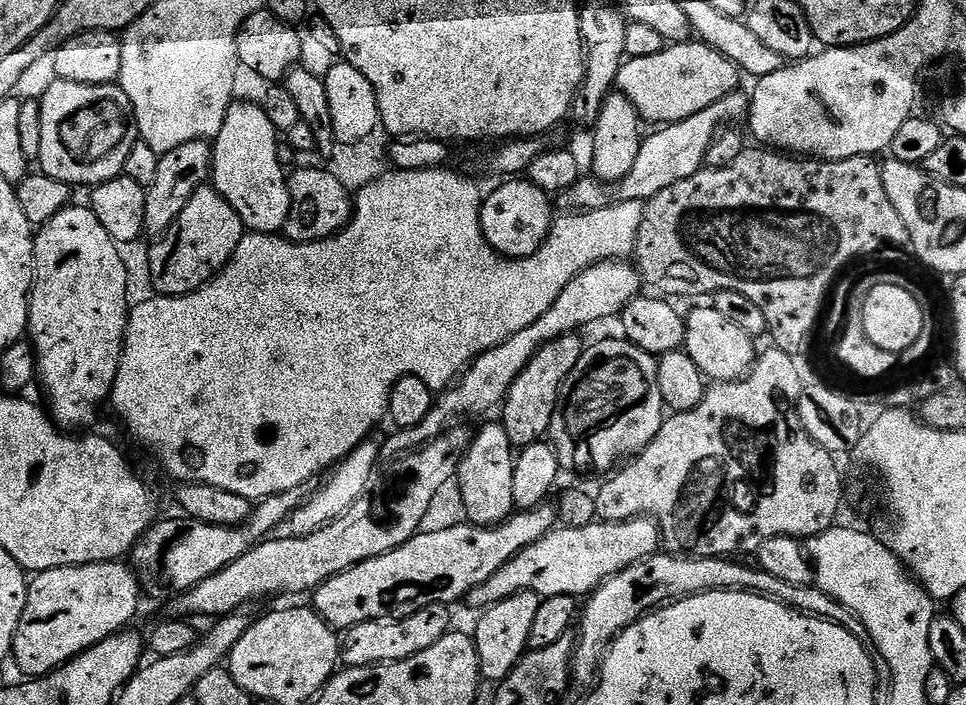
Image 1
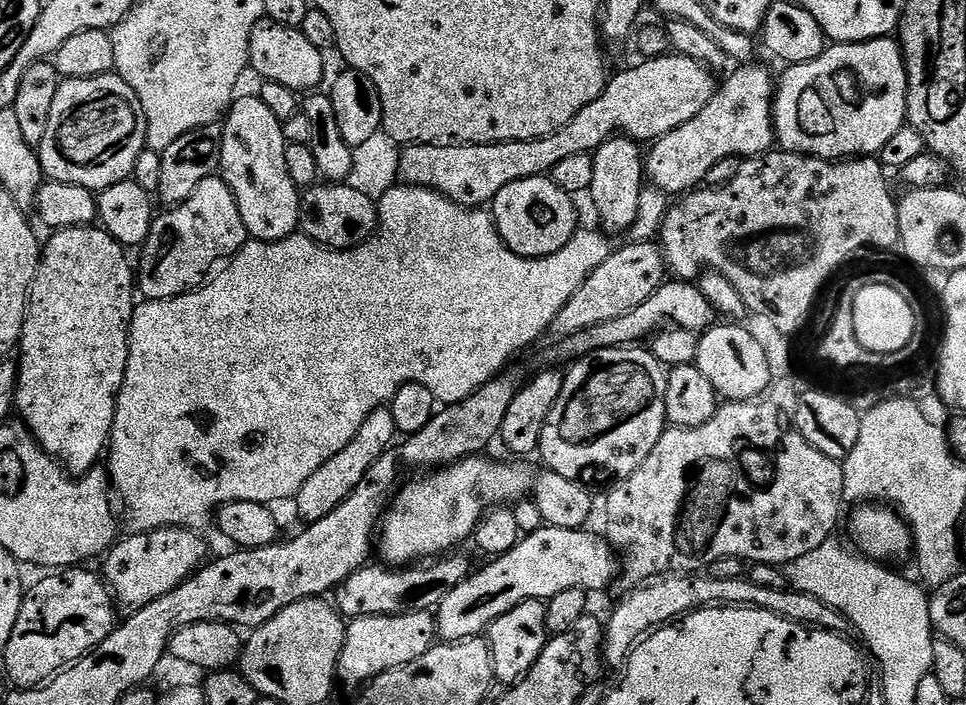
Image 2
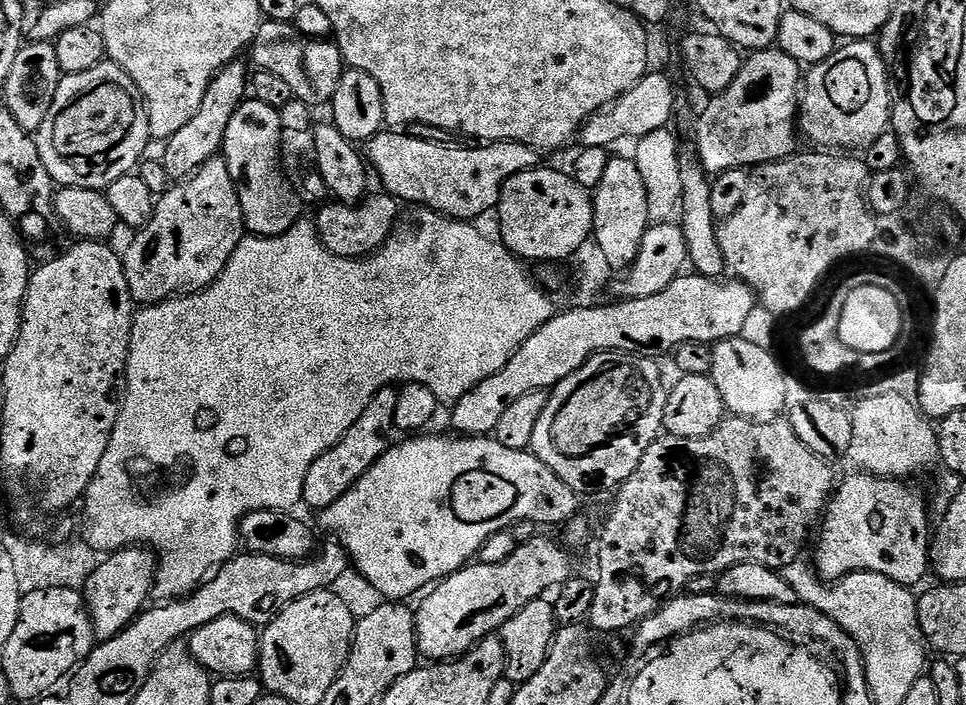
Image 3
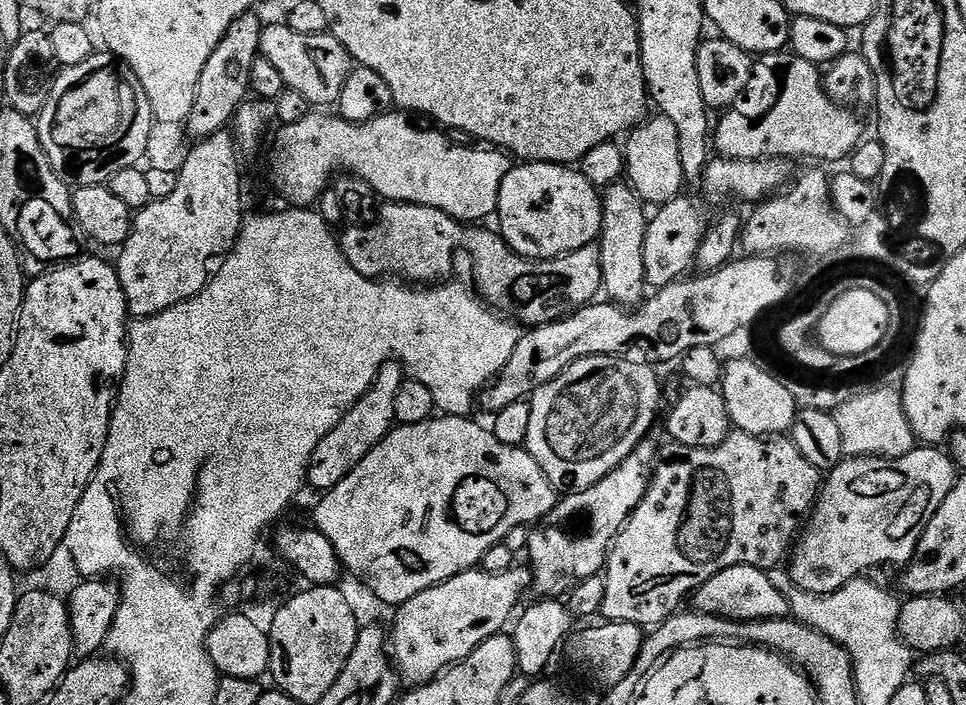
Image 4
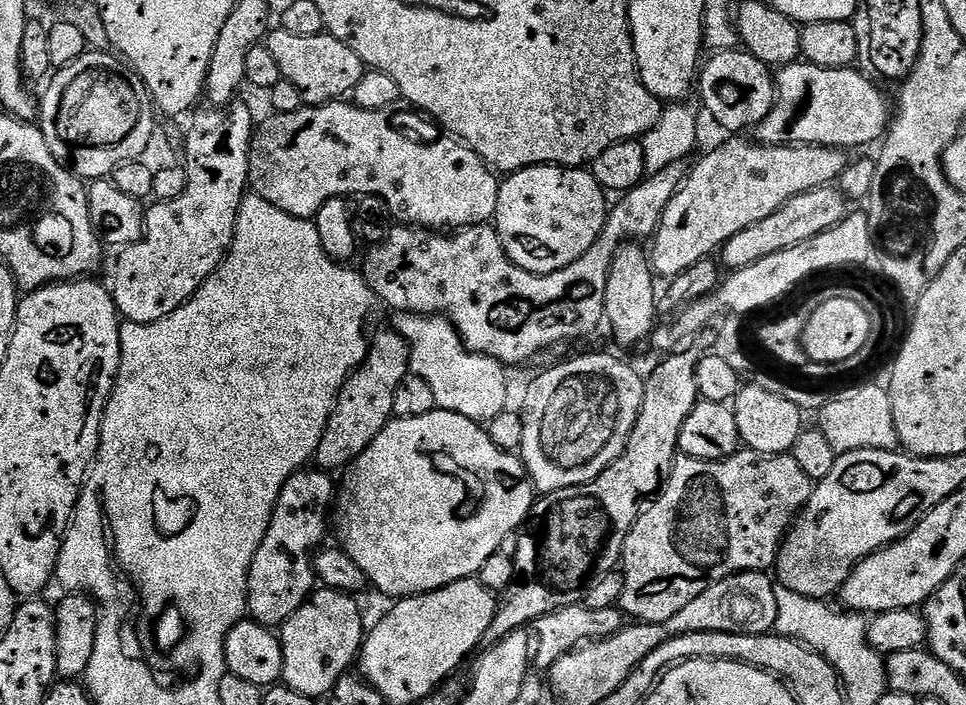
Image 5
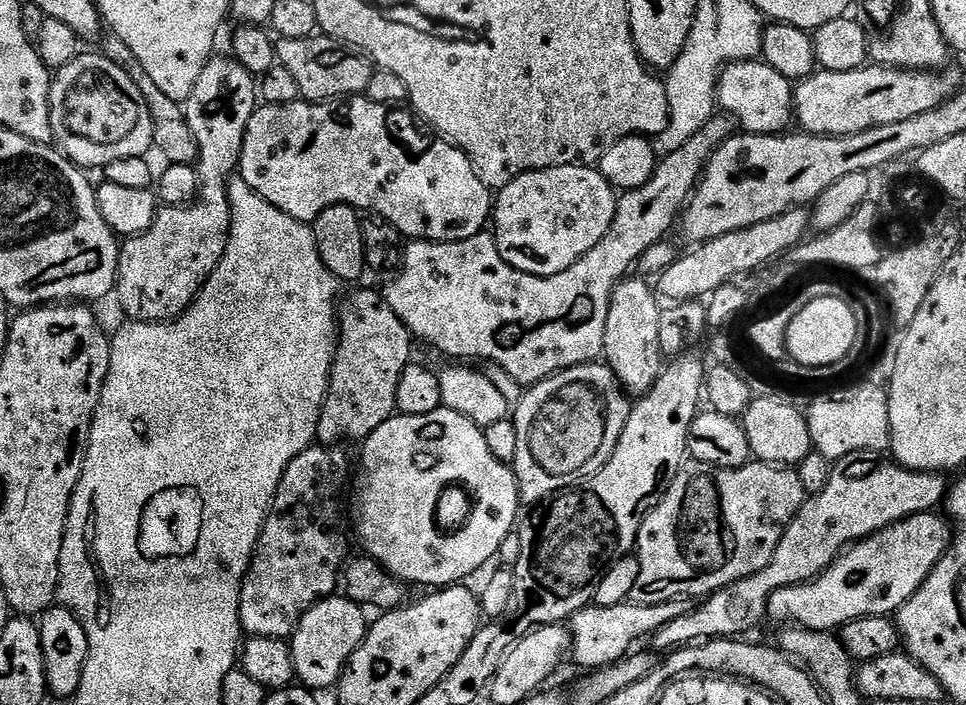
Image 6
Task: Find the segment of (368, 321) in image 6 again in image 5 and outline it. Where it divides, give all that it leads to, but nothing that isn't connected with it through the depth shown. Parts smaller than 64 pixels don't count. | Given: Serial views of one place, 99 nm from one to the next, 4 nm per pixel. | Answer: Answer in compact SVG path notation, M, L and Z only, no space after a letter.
M380 332L371 337L364 363L352 373L339 389L332 405L332 415L316 447L314 460L321 469L333 470L351 465L372 444L372 439L393 419L394 390L410 372L410 344L396 332Z

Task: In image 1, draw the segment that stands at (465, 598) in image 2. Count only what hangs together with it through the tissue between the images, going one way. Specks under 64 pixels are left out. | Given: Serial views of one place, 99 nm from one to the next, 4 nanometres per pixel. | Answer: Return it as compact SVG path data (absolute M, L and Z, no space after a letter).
M635 516L632 520L606 520L593 522L581 528L557 526L545 534L534 546L526 546L494 578L469 592L466 604L475 610L483 610L510 598L516 592L534 592L546 596L587 597L596 591L610 576L625 572L631 564L648 560L662 548L660 527L647 516Z

